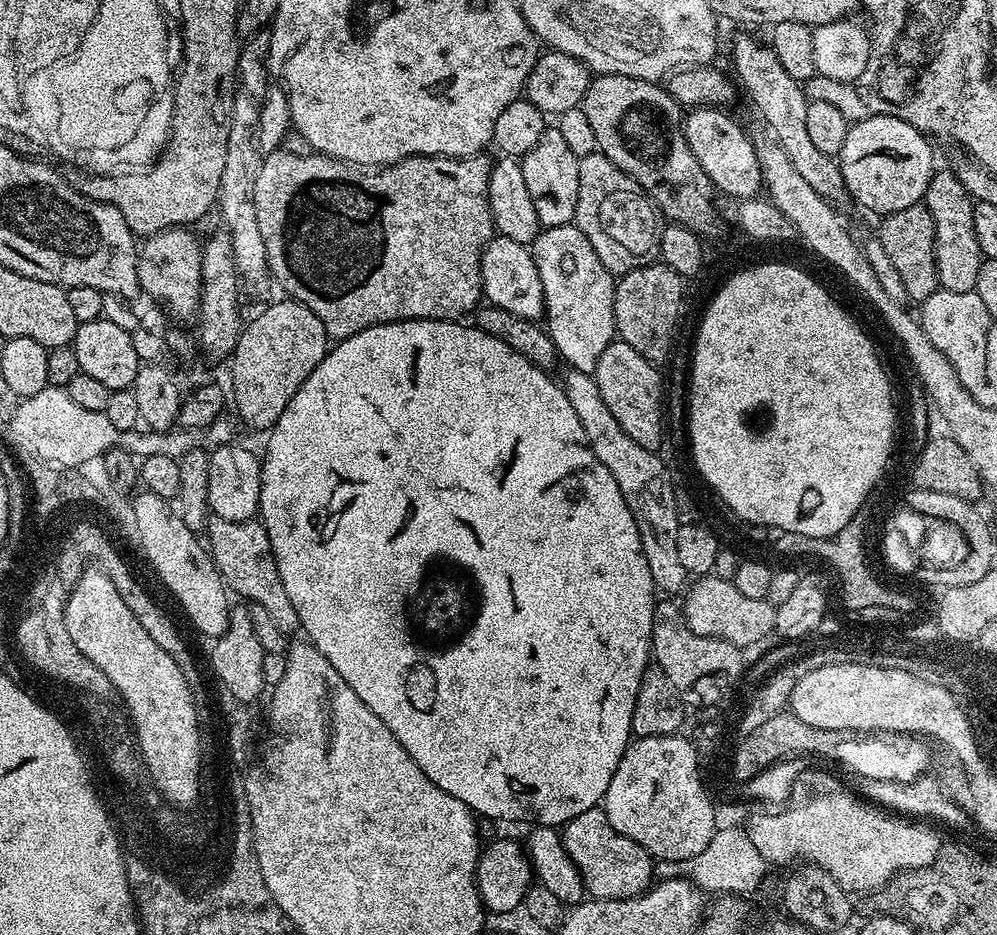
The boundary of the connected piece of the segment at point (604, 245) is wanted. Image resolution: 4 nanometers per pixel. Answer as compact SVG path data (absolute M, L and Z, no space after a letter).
M597 151L589 156L580 157L580 165L578 166L578 206L576 207L576 219L574 221L576 228L582 230L582 234L586 234L586 242L590 242L590 246L594 246L594 254L598 254L598 258L602 258L602 262L606 266L606 270L613 274L623 274L630 270L638 270L647 264L657 263L660 254L660 229L662 227L662 216L652 200L642 190L642 186L634 178L630 178L630 174L626 174L618 166L614 166L614 162L610 162L610 158L606 158L604 153Z

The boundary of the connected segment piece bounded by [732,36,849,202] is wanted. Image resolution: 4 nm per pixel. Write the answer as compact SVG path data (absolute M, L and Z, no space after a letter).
M740 36L733 42L732 64L736 67L737 77L735 76L735 79L738 81L739 87L743 91L744 88L748 91L753 106L760 111L760 116L768 123L769 130L777 136L773 137L783 148L786 158L790 158L794 170L798 170L798 174L802 174L802 178L806 178L806 182L810 182L813 190L818 190L818 194L823 200L847 201L849 199L848 187L842 178L842 170L837 157L822 154L822 150L818 150L812 145L812 141L808 137L806 110L810 101L804 94L801 81L790 78L790 74L786 74L782 62L778 62L771 46L767 43L759 44L752 36Z

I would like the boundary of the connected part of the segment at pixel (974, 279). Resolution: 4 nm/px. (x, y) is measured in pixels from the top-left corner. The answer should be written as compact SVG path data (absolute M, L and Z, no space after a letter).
M933 171L922 201L934 218L934 254L940 288L945 292L974 292L978 282L981 255L978 237L974 234L974 210L972 195L958 182L955 171Z

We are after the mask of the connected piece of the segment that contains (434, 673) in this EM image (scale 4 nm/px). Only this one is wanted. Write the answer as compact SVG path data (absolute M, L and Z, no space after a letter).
M395 320L389 324L370 326L350 338L333 343L328 353L314 366L310 378L298 386L294 398L290 398L290 406L282 410L282 418L271 428L270 442L262 455L261 490L259 499L258 519L264 525L270 538L270 546L274 554L274 562L278 566L278 574L282 578L282 586L286 586L286 594L290 602L294 602L294 610L298 610L300 627L303 635L315 648L322 653L346 678L346 686L366 702L382 722L402 742L406 754L418 762L418 766L446 794L458 798L466 807L471 808L477 817L489 816L492 820L525 820L528 826L563 826L573 820L582 810L597 807L606 794L606 786L610 786L610 778L614 778L614 770L618 770L618 762L624 757L632 735L632 715L634 702L638 694L638 686L642 682L642 674L648 669L652 650L652 609L654 585L650 578L650 566L646 566L646 558L642 550L642 542L638 534L638 526L634 522L634 514L630 514L630 506L626 506L626 498L622 498L622 490L618 490L618 482L614 482L614 474L594 458L590 446L586 442L586 434L582 430L582 422L578 422L578 414L574 414L574 406L570 406L570 398L566 398L563 387L551 380L545 369L534 366L518 350L514 350L502 338L494 338L494 334L483 332L482 329L468 322L455 320Z

